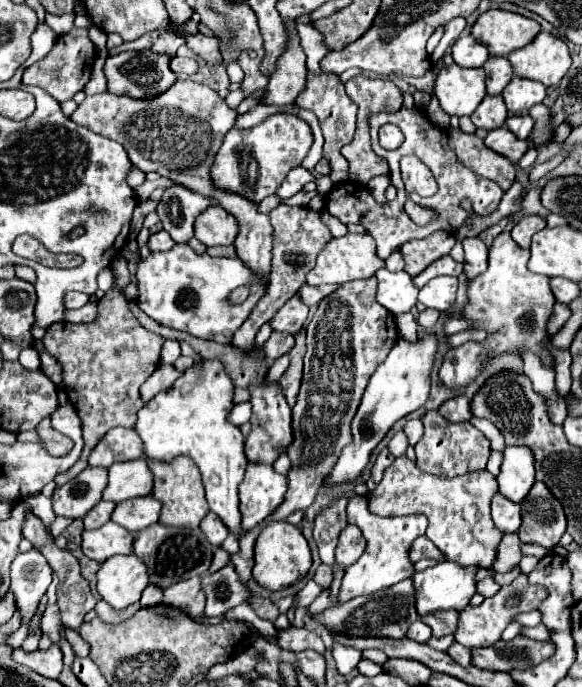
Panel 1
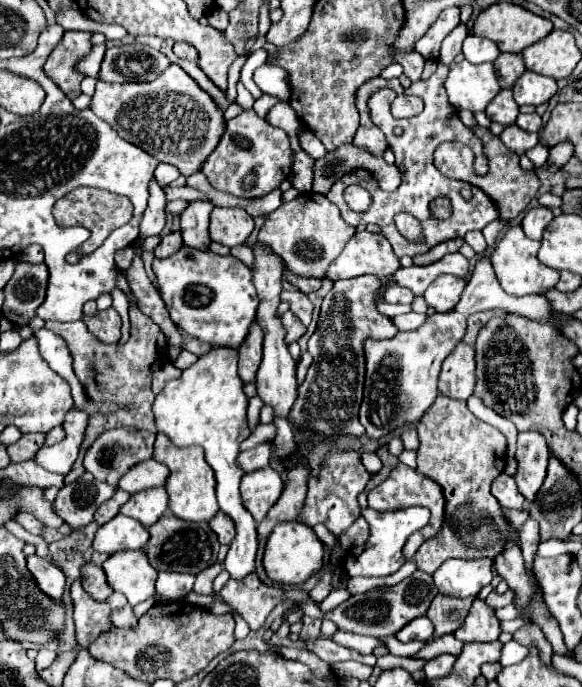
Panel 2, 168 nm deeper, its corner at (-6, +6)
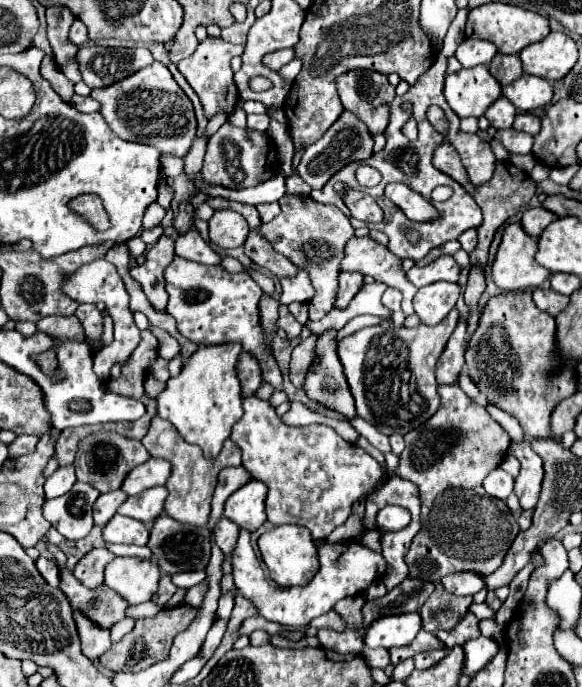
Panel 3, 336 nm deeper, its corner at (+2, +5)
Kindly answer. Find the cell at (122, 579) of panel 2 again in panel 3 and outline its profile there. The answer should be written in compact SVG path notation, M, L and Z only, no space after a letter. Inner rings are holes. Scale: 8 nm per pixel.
M116 557L106 565L104 583L120 593L130 605L150 601L158 589L160 569L152 561L138 557Z

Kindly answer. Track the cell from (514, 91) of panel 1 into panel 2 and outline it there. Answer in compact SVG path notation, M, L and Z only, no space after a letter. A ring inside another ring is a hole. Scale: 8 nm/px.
M526 70L514 84L514 100L518 102L518 106L538 106L538 104L544 104L548 102L558 86L556 86L556 80L554 78L548 78L548 76L542 76L542 74L536 74L532 70Z

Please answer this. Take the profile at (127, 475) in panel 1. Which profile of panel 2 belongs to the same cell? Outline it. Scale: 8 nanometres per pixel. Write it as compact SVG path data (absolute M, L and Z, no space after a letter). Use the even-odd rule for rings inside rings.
M146 460L144 464L136 464L136 468L132 468L132 472L126 472L120 478L120 488L126 490L128 494L136 494L142 492L146 488L154 488L154 486L164 486L166 478L168 478L170 470L166 464L152 460Z

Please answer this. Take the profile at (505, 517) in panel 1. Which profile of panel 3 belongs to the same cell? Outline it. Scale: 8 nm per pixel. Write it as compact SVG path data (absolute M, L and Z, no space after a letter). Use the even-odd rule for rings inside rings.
M500 467L494 469L492 473L488 473L488 477L484 479L486 493L494 499L500 499L500 501L508 499L508 495L512 493L512 487L514 487L514 477L508 475L506 471L502 471Z

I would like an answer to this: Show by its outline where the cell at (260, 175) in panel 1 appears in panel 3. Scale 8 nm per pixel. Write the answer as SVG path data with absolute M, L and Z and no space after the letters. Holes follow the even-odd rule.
M224 123L208 141L202 165L202 181L206 185L222 185L226 189L236 189L236 191L256 187L266 175L266 165L270 155L276 155L276 151L266 133L256 133L254 129L250 131L246 127L242 129Z

